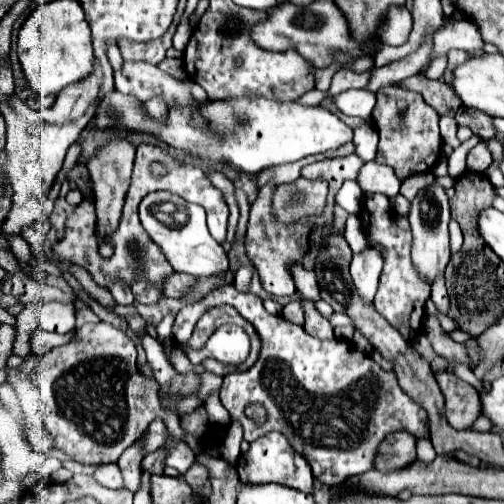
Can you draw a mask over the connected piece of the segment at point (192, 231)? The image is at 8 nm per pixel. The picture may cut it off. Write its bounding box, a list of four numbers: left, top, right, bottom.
[139,195,229,277]

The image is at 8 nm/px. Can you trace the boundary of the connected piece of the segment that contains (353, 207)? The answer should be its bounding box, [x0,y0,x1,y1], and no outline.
[335,181,364,214]

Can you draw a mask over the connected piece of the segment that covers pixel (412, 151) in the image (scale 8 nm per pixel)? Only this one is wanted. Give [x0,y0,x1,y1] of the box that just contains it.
[373,85,443,181]

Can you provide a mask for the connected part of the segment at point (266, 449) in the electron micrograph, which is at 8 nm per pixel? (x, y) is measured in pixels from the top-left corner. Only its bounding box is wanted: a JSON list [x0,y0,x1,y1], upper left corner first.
[237,431,313,493]

